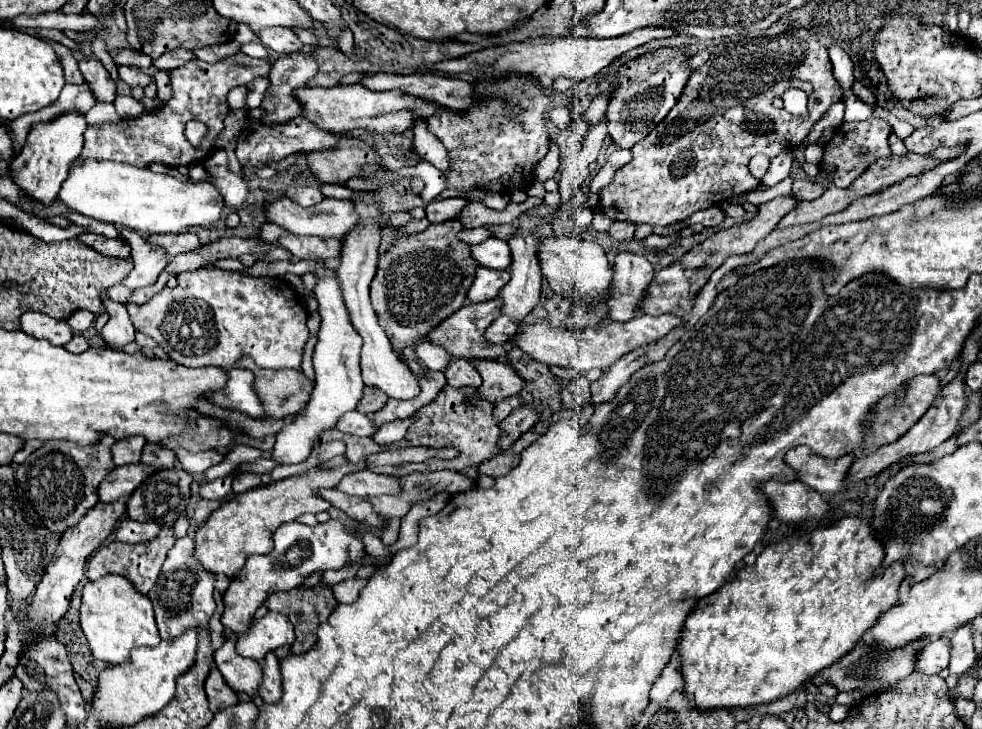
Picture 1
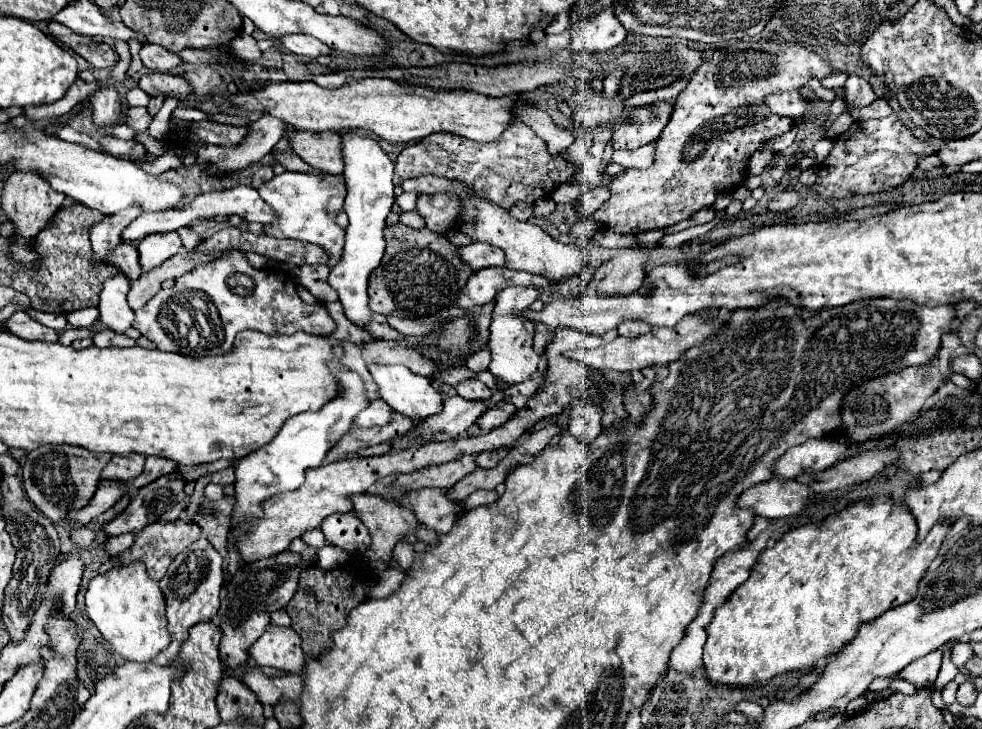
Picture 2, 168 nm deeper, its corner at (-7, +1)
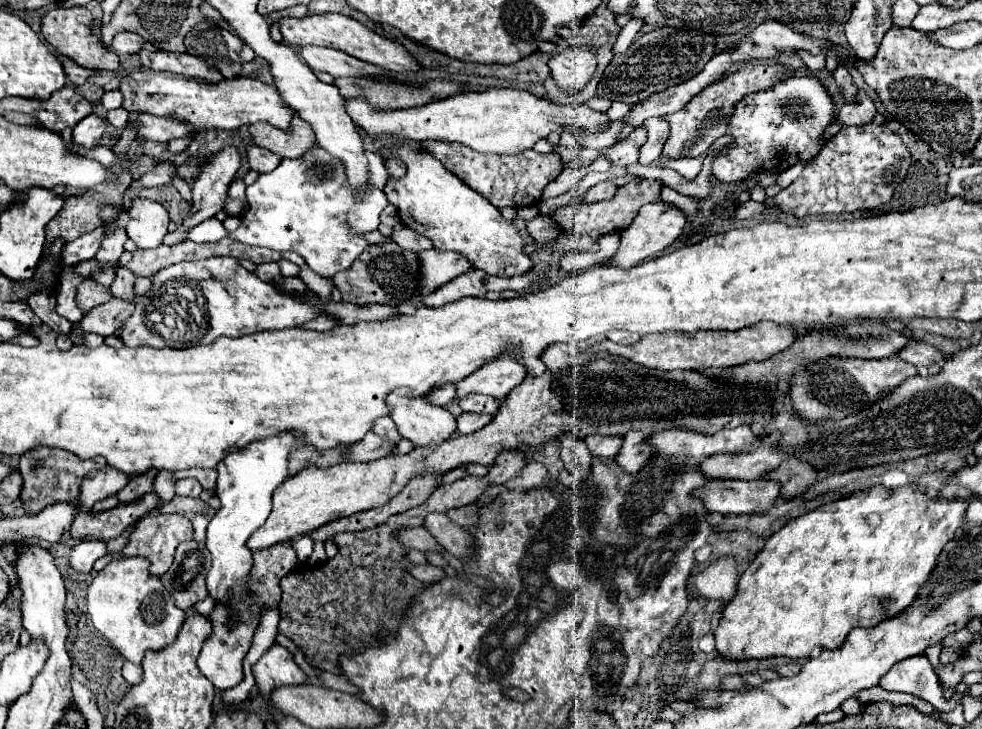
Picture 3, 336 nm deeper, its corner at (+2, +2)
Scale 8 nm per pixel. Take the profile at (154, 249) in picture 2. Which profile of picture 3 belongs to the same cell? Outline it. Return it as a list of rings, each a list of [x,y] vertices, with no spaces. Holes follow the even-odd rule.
[[[136,197],[132,205],[132,223],[126,227],[128,237],[136,243],[138,249],[156,249],[162,245],[162,239],[168,233],[168,211],[160,203],[142,197]]]

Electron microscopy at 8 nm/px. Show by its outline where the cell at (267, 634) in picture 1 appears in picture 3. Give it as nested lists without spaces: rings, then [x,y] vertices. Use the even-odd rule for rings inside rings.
[[[274,643],[258,659],[258,663],[252,667],[252,673],[264,697],[268,697],[268,691],[272,691],[272,687],[306,683],[306,675],[292,661],[292,653],[278,643]]]

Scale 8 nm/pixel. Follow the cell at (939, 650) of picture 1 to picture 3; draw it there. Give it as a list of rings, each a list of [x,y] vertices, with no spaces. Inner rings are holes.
[[[926,655],[904,659],[904,663],[896,663],[896,667],[892,667],[892,671],[888,671],[880,679],[880,687],[886,691],[912,693],[934,705],[934,709],[938,711],[952,711],[960,701],[960,697],[944,699],[938,675],[930,667]]]

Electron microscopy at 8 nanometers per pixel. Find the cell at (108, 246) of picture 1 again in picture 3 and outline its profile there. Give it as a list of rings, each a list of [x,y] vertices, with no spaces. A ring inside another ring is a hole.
[[[126,267],[116,269],[116,273],[118,273],[118,275],[116,275],[116,279],[114,279],[112,287],[110,287],[110,293],[112,293],[114,297],[128,299],[128,295],[134,295],[136,275],[134,275],[130,269],[126,269]]]

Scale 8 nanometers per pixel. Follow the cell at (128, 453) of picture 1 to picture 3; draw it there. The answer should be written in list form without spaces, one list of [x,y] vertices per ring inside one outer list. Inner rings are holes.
[[[106,465],[106,469],[92,471],[84,477],[84,481],[80,485],[78,501],[84,509],[90,509],[96,501],[102,501],[110,495],[116,495],[128,481],[130,481],[128,475],[122,475],[114,467]]]

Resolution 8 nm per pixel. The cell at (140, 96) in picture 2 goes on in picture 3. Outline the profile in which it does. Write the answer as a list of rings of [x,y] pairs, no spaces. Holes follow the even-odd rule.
[[[116,89],[116,91],[108,91],[108,93],[102,95],[100,103],[104,105],[106,111],[112,111],[112,109],[116,109],[116,107],[122,105],[122,93],[120,93],[118,89]]]

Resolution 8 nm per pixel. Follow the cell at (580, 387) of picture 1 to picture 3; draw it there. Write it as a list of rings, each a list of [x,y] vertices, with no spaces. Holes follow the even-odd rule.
[[[566,433],[562,437],[560,455],[562,455],[565,470],[570,475],[574,475],[576,479],[584,479],[584,475],[590,471],[592,453],[588,451],[586,443],[582,439],[578,439],[574,433]]]

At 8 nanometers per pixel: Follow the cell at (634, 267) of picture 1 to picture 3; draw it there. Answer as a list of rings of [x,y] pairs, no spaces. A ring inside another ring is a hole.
[[[610,331],[610,333],[606,333],[606,337],[616,343],[624,343],[624,345],[632,345],[640,339],[640,335],[632,333],[632,331]]]

